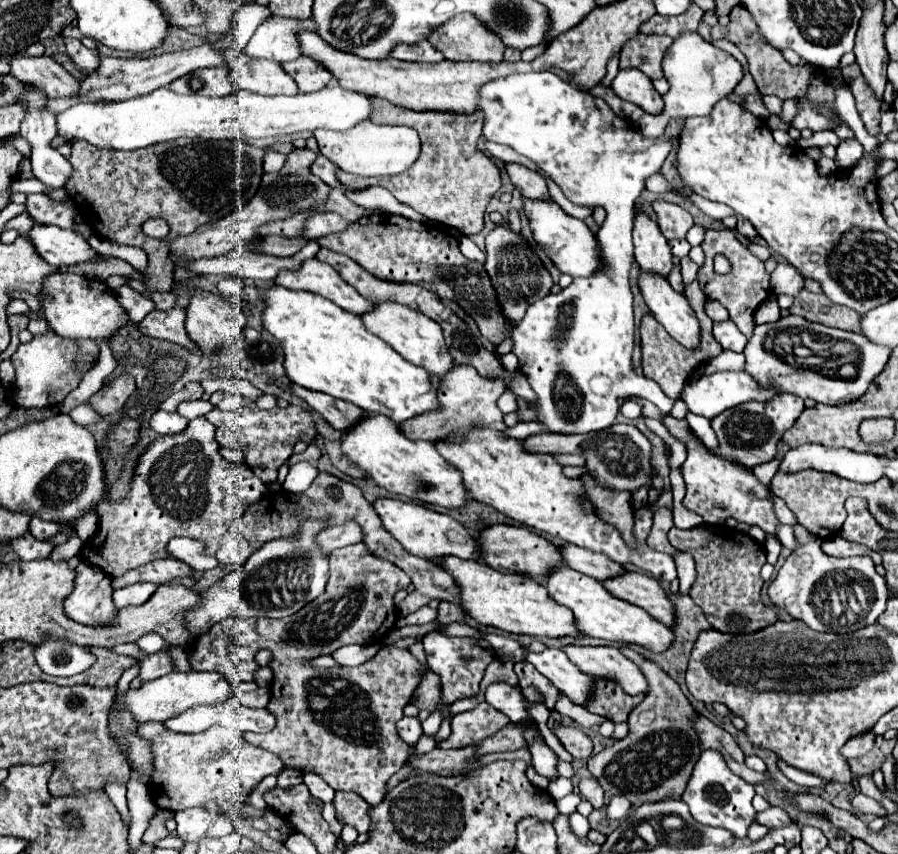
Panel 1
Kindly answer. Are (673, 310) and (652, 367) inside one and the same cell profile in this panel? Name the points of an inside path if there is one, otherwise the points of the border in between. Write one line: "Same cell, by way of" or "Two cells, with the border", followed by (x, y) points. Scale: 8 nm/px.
Two cells, with the border (650, 312), (673, 339), (676, 339), (683, 347), (689, 348)

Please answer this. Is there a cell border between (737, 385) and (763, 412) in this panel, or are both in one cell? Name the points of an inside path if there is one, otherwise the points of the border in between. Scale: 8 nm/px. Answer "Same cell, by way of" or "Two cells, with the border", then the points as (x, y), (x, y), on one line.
Two cells, with the border (711, 420), (718, 417), (723, 411), (732, 409), (737, 405), (742, 405), (747, 401), (769, 401), (769, 399), (776, 395), (776, 392)

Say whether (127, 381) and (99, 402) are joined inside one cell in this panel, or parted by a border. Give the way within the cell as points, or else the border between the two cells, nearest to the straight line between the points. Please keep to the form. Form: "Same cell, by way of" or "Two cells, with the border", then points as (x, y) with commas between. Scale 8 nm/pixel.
Same cell, by way of (111, 393)

